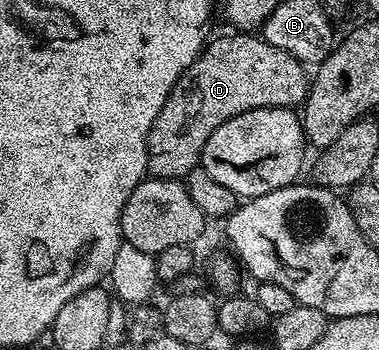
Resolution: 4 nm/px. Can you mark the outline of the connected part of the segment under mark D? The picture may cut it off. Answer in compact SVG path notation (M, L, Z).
M233 34L222 35L219 39L212 40L211 43L209 40L196 57L194 64L178 78L178 86L168 97L168 101L164 101L164 109L160 109L160 117L156 117L148 141L146 170L153 178L182 179L185 177L192 168L201 164L202 150L208 137L212 137L212 133L216 133L216 129L220 129L220 125L224 125L224 121L228 121L240 113L248 113L252 109L261 107L294 109L305 104L308 71L301 61L292 57L292 53L288 53L284 49L276 49L269 41L257 34Z

